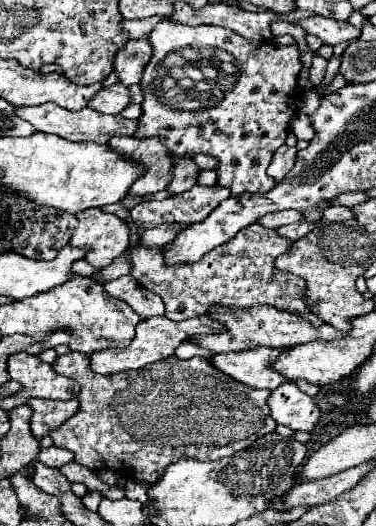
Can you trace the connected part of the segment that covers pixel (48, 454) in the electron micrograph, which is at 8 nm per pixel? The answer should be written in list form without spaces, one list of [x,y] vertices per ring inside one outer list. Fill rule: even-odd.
[[[51,446],[51,448],[41,448],[39,454],[37,454],[37,460],[45,466],[53,466],[53,468],[61,468],[65,462],[71,462],[73,460],[73,452],[65,450],[65,448],[57,448],[57,446]]]

